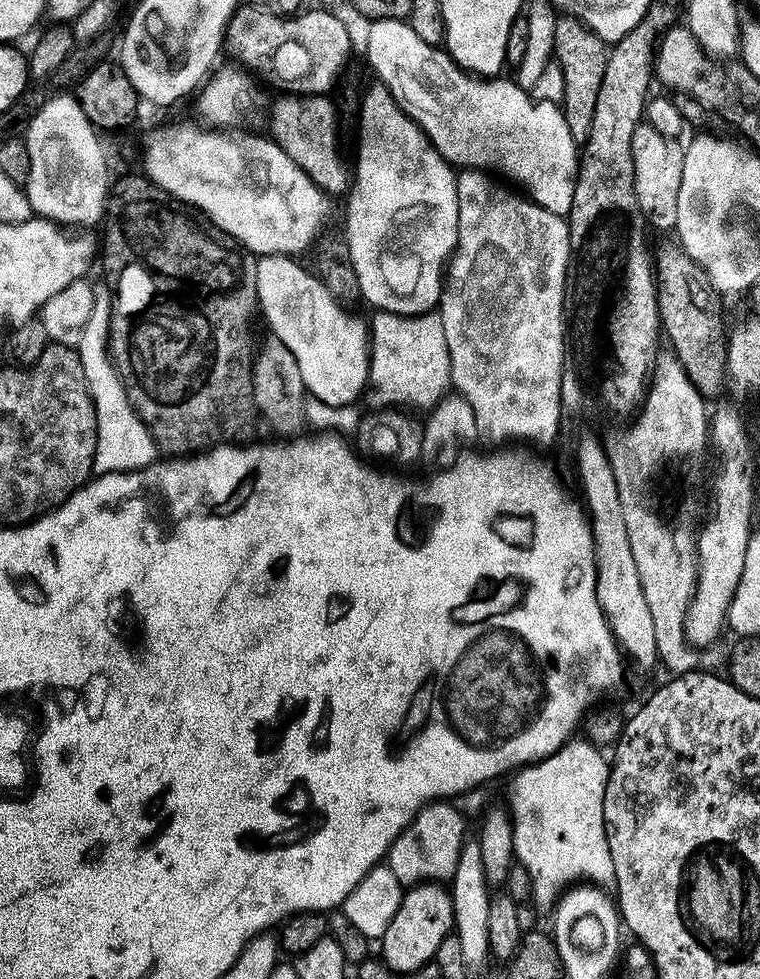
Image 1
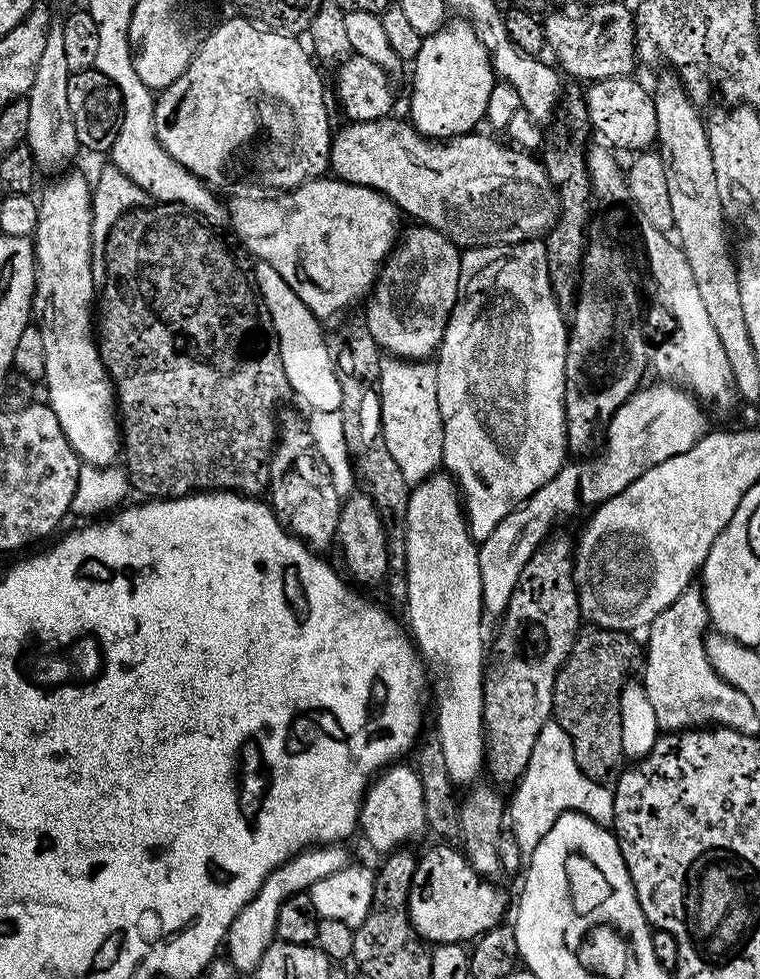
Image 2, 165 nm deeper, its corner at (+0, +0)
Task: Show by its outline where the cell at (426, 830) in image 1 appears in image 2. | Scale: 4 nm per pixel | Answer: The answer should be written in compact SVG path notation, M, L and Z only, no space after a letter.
M397 762L379 778L373 779L360 806L358 828L361 833L364 831L369 846L379 854L403 849L420 831L425 831L422 782L415 767L408 765L407 768L404 762Z

